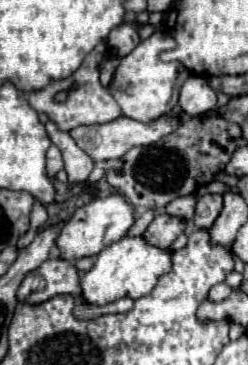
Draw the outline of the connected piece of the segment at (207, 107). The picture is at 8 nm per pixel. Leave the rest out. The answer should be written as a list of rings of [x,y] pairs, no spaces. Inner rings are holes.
[[[188,77],[180,89],[180,107],[190,117],[204,115],[216,107],[216,93],[204,77]]]

